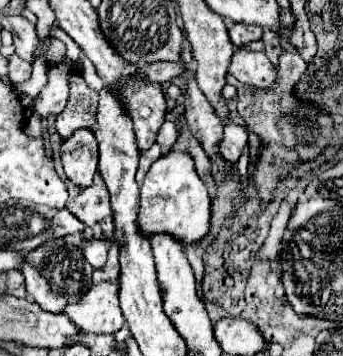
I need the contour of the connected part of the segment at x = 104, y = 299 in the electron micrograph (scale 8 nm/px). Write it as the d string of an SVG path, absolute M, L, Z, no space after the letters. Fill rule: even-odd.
M117 281L93 285L81 301L65 307L65 315L85 333L117 333L125 325L117 303Z

